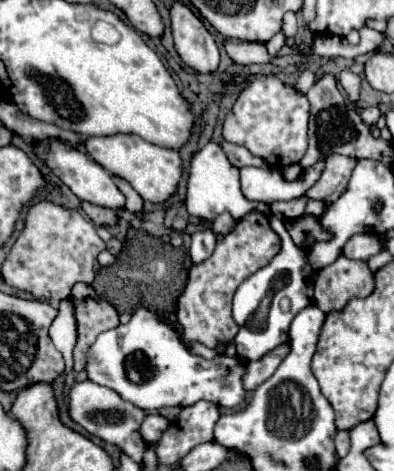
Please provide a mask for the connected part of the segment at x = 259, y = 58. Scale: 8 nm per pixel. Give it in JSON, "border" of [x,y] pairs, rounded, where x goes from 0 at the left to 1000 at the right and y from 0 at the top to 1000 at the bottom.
{"border":[[[569,85],[569,102],[599,136],[675,136],[695,123],[695,119],[680,115],[670,93],[650,93],[650,89],[599,93],[599,89],[584,89],[584,85]]]}

